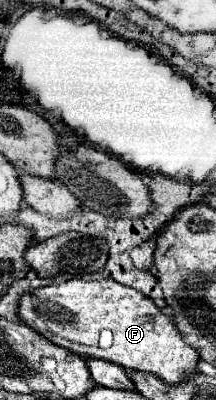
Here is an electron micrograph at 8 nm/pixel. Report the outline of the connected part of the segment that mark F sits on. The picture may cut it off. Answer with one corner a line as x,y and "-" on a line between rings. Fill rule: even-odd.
69,280
69,282
37,288
33,292
23,294
21,304
19,304
19,316
27,326
35,328
35,332
43,334
47,340
51,340
57,346
69,348
71,352
85,356
85,358
87,356
101,358
107,362
115,362
127,370
155,374
167,384
183,384
189,376
199,372
197,370
199,354
195,348
191,348
185,342
183,334
173,324
173,320
165,316
151,298
115,280
95,280
95,282

